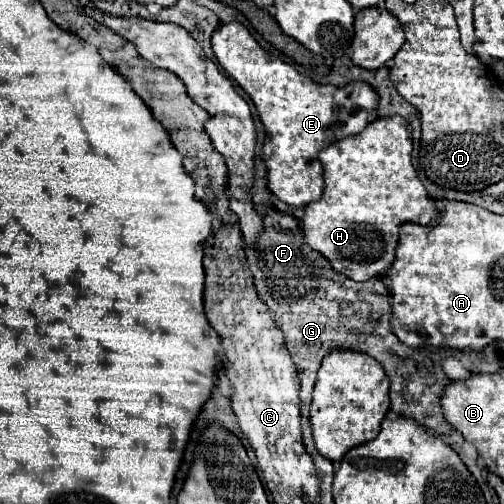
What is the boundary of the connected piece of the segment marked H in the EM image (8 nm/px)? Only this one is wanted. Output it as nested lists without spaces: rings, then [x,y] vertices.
[[[399,117],[375,119],[363,133],[339,139],[319,153],[319,159],[323,163],[325,189],[319,201],[309,203],[305,207],[301,229],[305,241],[315,251],[325,255],[335,267],[335,271],[347,275],[353,281],[367,281],[385,275],[385,271],[395,259],[395,251],[399,245],[399,227],[403,223],[415,221],[429,225],[435,219],[439,219],[439,211],[435,211],[435,201],[427,195],[427,189],[423,187],[419,175],[415,175],[411,153],[413,139],[407,129],[407,123]]]

